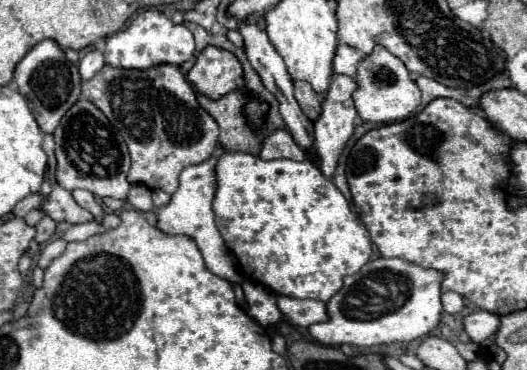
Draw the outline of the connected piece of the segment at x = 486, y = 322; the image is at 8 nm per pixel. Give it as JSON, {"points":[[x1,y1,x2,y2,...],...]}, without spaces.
{"points":[[478,310,478,312,464,316,462,324,464,324,464,330,474,344,482,344,488,338,492,338,500,326,498,316,492,312,486,312,486,310]]}

